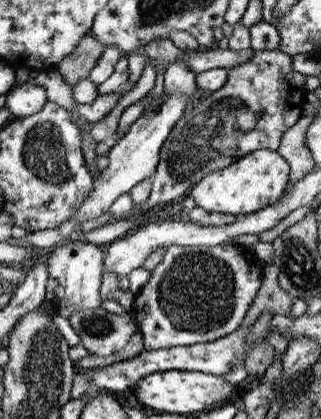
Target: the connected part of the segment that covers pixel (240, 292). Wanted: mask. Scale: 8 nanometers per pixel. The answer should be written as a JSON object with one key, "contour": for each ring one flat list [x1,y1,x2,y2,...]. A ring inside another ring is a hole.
{"contour":[[231,241,212,247,196,245,171,245,170,247,167,247,160,263,149,273,146,283,141,287,138,293,132,296,133,301,130,313,132,313,132,320,134,320,134,324,136,324,136,328,138,328,138,331,142,336,142,346,144,347,144,351,206,343,226,336,231,332,235,332,236,329,245,323,246,311,248,311,251,301,254,301,254,296,260,287,263,269,264,264,262,264,262,261,254,254,254,252,250,252,249,247,244,248,242,246,237,246]]}

